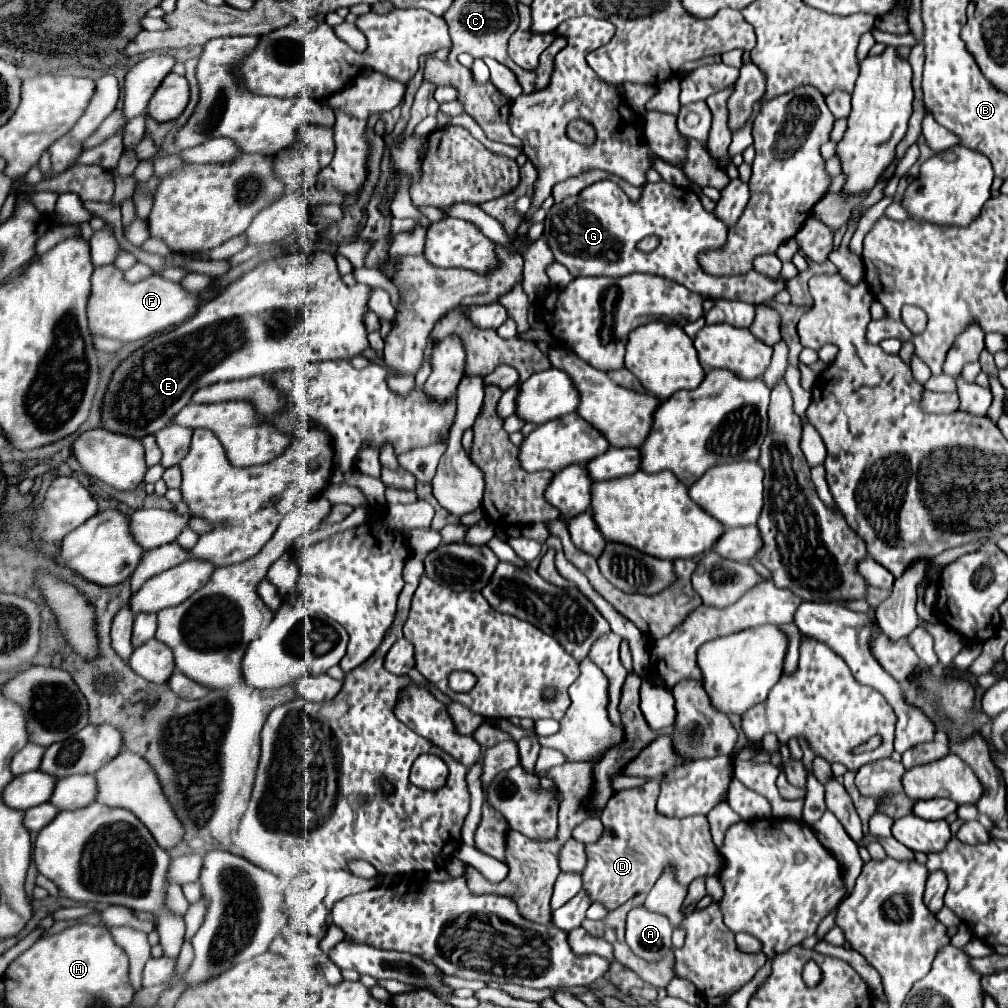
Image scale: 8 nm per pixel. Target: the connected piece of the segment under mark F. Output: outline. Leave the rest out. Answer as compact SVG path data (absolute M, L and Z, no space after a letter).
M113 264L95 268L91 276L91 298L87 306L89 330L93 334L115 338L121 342L133 342L157 334L169 326L177 326L183 320L191 318L199 304L203 302L201 294L187 292L181 282L165 280L159 274L153 274L141 282L129 284L123 280L123 272Z

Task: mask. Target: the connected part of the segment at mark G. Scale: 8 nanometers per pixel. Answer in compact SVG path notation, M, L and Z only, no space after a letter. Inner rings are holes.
M611 180L595 182L577 196L551 206L545 218L543 236L549 242L555 260L567 266L573 276L627 276L633 272L647 272L675 280L705 298L715 298L715 308L711 310L715 312L715 318L709 320L711 312L705 314L707 324L727 322L735 328L751 328L755 320L753 304L763 304L785 288L783 282L769 280L755 270L747 272L747 276L707 276L695 262L695 256L703 248L725 244L727 224L717 218L715 212L707 212L695 192L689 188L677 188L665 180L643 184L639 202L631 202ZM651 234L661 238L659 248L649 254L637 252L637 242ZM731 300L749 304L731 304Z

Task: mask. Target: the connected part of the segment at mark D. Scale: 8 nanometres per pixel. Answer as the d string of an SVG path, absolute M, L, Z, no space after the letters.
M659 778L647 780L641 788L619 790L607 802L607 808L601 814L605 830L595 844L587 846L587 866L583 868L583 890L591 902L599 902L607 910L615 910L631 896L649 892L667 864L675 864L685 886L697 876L715 876L719 860L717 848L711 842L707 818L667 818L657 812L657 798Z

